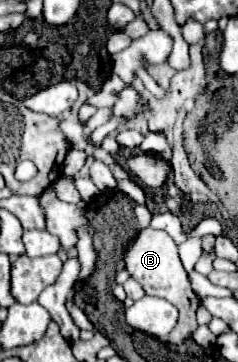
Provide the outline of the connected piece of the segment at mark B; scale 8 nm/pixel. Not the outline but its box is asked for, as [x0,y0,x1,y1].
[125,228,201,344]

